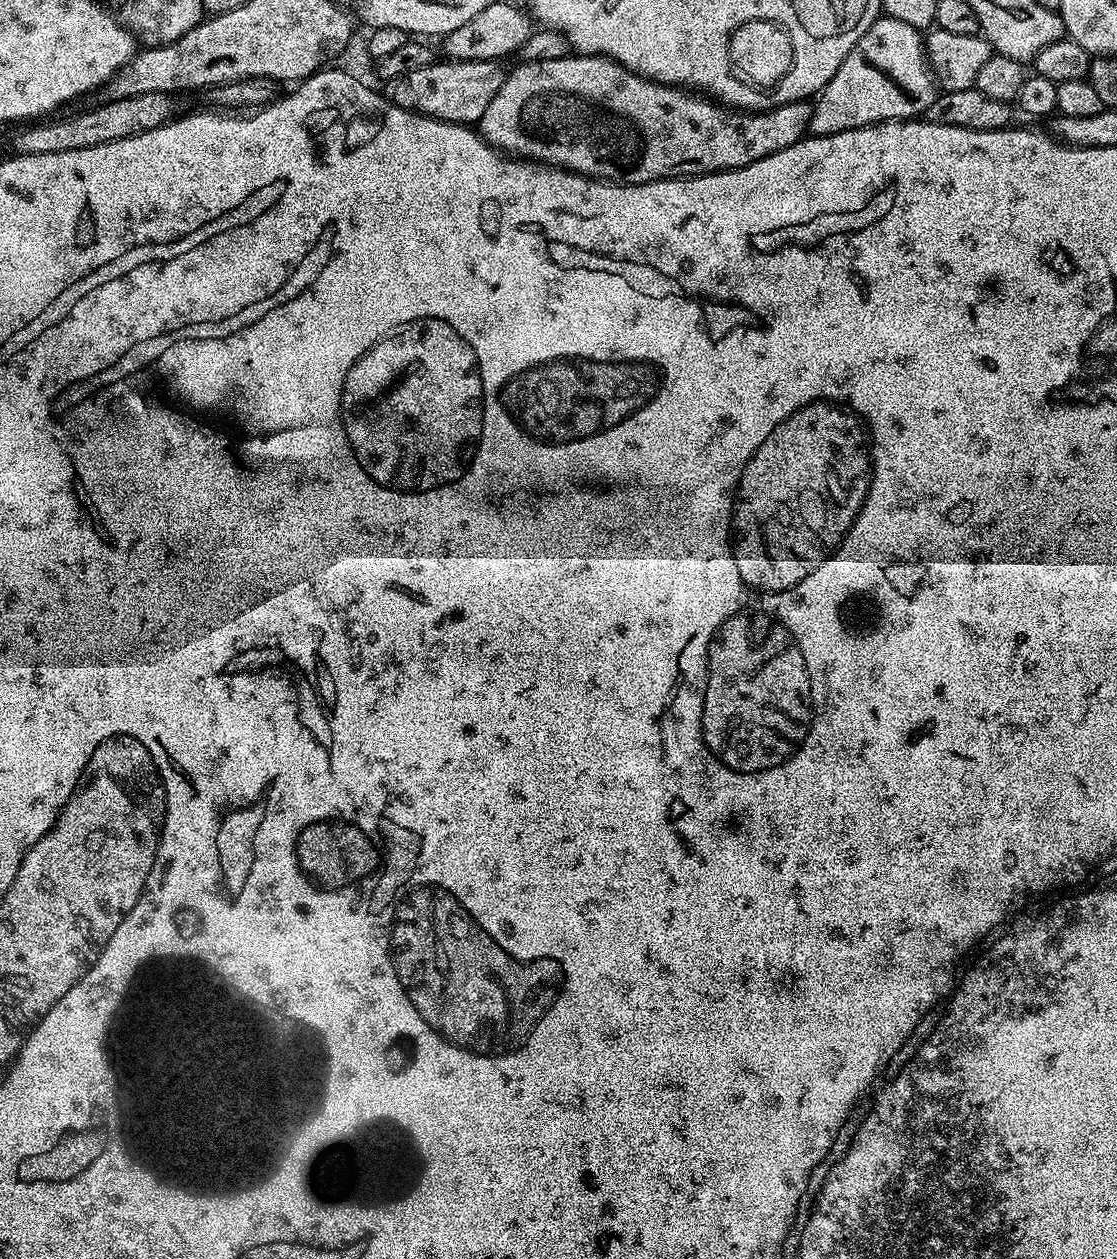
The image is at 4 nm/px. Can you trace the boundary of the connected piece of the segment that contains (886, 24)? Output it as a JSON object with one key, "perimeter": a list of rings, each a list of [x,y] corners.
{"perimeter":[[[881,15],[858,38],[854,50],[846,54],[842,66],[819,93],[812,107],[809,133],[829,136],[842,130],[884,124],[888,120],[909,121],[927,113],[938,94],[936,73],[924,51],[921,29],[893,16]]]}

